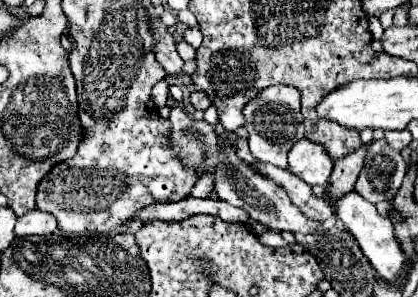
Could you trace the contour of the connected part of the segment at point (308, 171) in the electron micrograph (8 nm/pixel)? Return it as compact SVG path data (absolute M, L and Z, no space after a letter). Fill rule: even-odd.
M302 138L288 152L288 164L292 174L304 180L310 186L328 186L334 160L328 158L328 152L308 138Z

